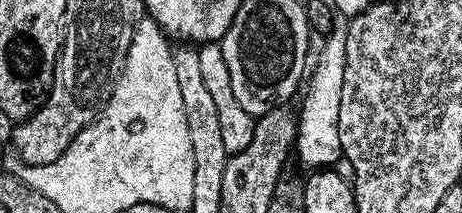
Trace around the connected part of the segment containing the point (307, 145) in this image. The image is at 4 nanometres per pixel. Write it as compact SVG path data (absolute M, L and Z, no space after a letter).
M334 20L333 29L320 42L317 62L312 62L307 77L309 90L301 101L299 132L295 142L295 157L301 160L305 171L317 171L322 167L333 167L343 154L339 143L339 103L343 100L343 71L347 71L347 25L344 20Z

